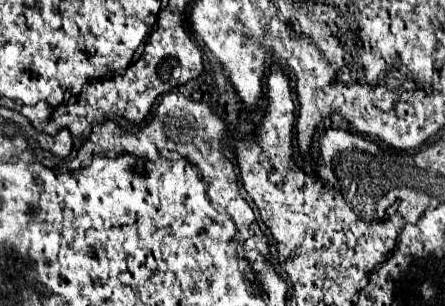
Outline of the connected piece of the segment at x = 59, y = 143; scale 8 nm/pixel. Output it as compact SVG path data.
M61 129L53 137L47 135L47 149L57 157L67 157L71 153L71 145L73 145L73 139L67 129Z

